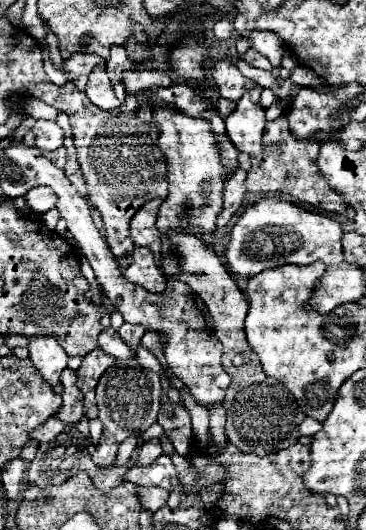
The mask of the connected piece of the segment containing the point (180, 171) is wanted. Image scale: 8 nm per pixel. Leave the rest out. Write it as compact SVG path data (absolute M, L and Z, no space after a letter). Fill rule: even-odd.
M155 106L155 122L161 128L159 148L167 158L169 168L169 196L159 208L157 226L159 230L187 230L203 238L207 244L215 232L215 220L221 212L223 204L223 186L225 186L225 170L219 158L219 148L215 148L215 134L209 130L209 122L193 120L171 106ZM185 200L191 200L191 208L185 208ZM187 210L189 228L181 226L183 212Z

